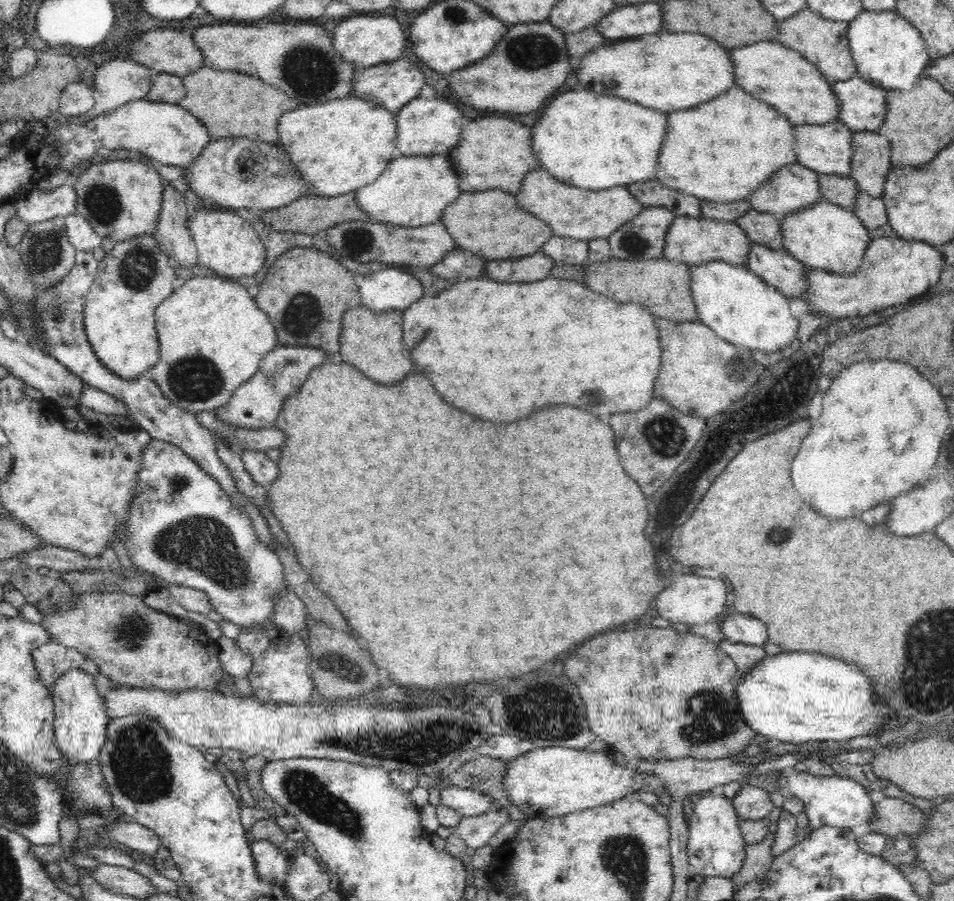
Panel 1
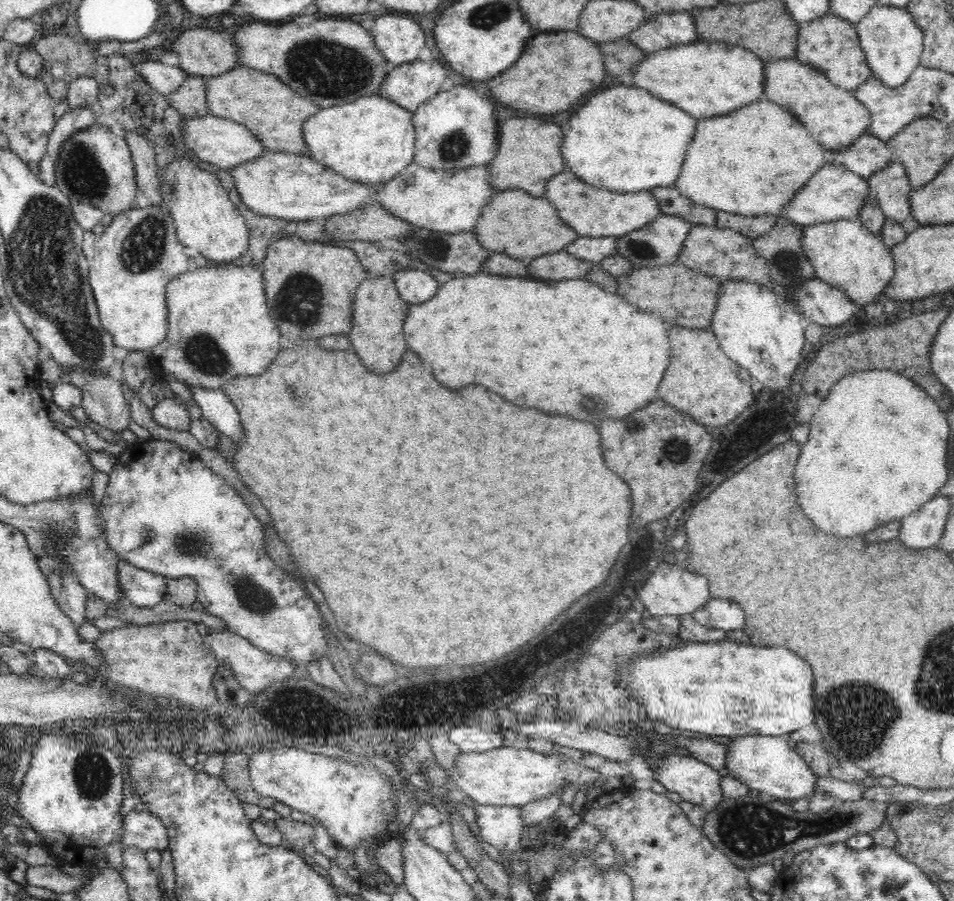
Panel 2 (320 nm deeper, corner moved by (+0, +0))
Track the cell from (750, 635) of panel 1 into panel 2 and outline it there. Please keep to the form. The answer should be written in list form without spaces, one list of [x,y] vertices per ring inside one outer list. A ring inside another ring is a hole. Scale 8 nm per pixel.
[[[711,597],[704,606],[700,606],[692,614],[692,617],[702,626],[725,630],[726,632],[742,629],[746,625],[744,616],[746,614],[738,604],[734,604],[730,600],[714,597]]]

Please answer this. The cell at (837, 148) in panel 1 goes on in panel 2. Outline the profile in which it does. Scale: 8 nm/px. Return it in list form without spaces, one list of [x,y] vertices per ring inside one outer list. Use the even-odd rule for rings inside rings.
[[[867,132],[858,135],[849,145],[838,150],[826,149],[826,162],[833,162],[860,178],[870,178],[888,162],[891,148]]]

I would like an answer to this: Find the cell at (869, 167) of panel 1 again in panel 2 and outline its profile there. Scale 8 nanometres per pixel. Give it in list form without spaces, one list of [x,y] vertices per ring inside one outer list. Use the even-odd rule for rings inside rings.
[[[888,162],[866,181],[869,183],[869,190],[874,191],[878,197],[878,206],[881,206],[886,218],[901,224],[910,217],[907,198],[911,186],[902,163]]]

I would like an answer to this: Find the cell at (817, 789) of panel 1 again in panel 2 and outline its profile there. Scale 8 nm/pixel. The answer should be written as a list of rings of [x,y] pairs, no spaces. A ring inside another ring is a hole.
[[[779,736],[736,737],[728,742],[728,774],[761,795],[778,801],[797,801],[818,793],[819,776],[788,743]]]

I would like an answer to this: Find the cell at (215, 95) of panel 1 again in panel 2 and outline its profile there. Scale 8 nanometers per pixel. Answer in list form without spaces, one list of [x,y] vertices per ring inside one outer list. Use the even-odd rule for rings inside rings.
[[[234,67],[215,77],[205,77],[207,114],[232,119],[244,125],[260,141],[266,151],[306,152],[302,123],[318,112],[318,106],[306,98],[300,98],[286,84],[270,74],[262,74],[251,68]]]

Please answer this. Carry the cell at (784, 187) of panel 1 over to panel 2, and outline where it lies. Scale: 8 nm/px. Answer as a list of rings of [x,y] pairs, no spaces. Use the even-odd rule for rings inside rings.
[[[828,161],[808,179],[790,202],[782,207],[779,219],[798,225],[800,228],[812,226],[815,223],[836,222],[840,218],[856,220],[868,191],[870,191],[869,183],[866,179]]]

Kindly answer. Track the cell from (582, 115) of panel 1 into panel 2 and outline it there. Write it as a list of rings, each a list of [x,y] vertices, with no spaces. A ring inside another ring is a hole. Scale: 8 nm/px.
[[[626,84],[594,94],[572,114],[560,146],[564,164],[578,180],[609,191],[629,193],[670,186],[678,178],[696,120],[669,102]]]

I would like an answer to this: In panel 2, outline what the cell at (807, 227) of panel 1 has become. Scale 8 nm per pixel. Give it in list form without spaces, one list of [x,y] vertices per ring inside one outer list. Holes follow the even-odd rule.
[[[840,218],[836,222],[815,223],[802,230],[802,249],[811,262],[816,277],[840,289],[856,304],[876,302],[882,289],[894,278],[894,263],[890,249],[884,245],[879,236],[870,233],[859,219]]]

